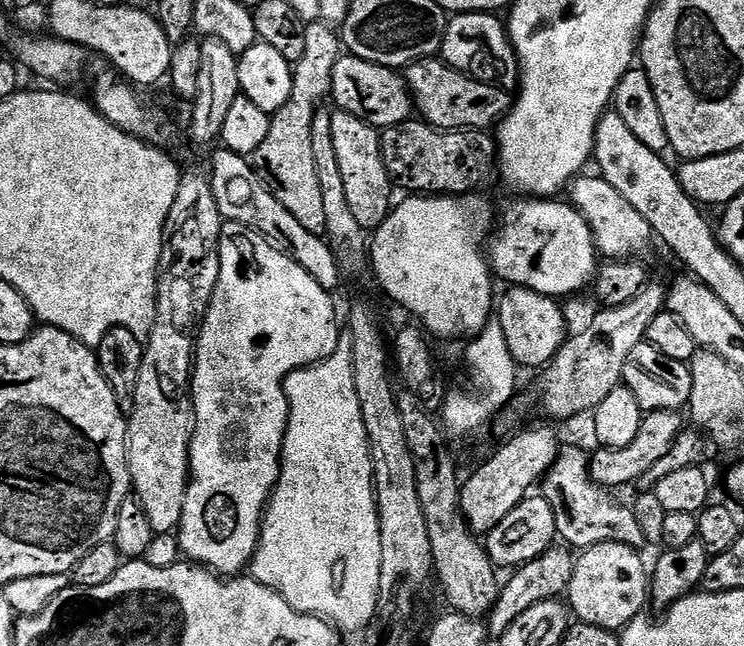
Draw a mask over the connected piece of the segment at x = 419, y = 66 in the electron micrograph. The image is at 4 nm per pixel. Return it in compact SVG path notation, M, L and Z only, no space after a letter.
M443 58L416 60L406 69L408 88L418 105L419 119L445 130L488 130L508 115L514 100L503 88L478 82L451 68Z

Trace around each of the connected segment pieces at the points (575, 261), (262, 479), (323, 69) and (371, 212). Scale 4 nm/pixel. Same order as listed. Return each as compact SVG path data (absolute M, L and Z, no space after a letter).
M532 198L527 202L524 202L528 204L516 204L513 206L513 208L508 208L505 210L504 220L506 223L508 223L508 225L506 225L500 233L498 233L499 231L495 233L495 236L497 236L496 241L494 241L492 244L492 252L490 244L490 267L493 273L499 277L499 279L501 276L501 278L505 280L505 285L515 286L518 288L529 288L530 290L534 290L543 296L561 298L560 296L572 296L575 294L575 292L582 291L587 284L589 287L589 285L595 281L598 271L598 253L596 251L596 242L592 237L590 222L586 220L583 214L577 210L577 208L572 207L571 203L564 202L564 204L559 204L560 202L561 201L556 198Z
M241 224L223 225L220 234L220 277L218 286L214 290L212 300L208 303L208 311L202 317L199 325L198 339L194 344L194 367L192 370L192 405L196 415L196 429L192 435L191 458L189 460L190 479L184 509L178 529L180 551L191 563L197 566L207 566L211 571L225 577L232 578L243 573L251 565L252 556L256 553L256 546L260 543L260 530L266 515L266 505L272 499L276 484L280 481L280 456L284 452L284 435L288 429L288 399L284 393L284 380L297 368L307 368L325 360L327 356L336 353L336 347L342 343L340 328L336 325L336 308L332 305L333 297L298 262L294 262L286 252L281 252L271 240L261 236L253 228Z
M308 25L306 51L292 70L294 90L290 94L290 102L286 102L282 110L271 113L270 134L266 134L266 142L262 142L250 157L256 173L268 183L274 198L278 198L278 202L282 202L282 206L286 206L286 210L290 210L290 214L310 230L310 234L319 236L325 235L327 226L318 166L314 162L312 129L316 110L331 97L334 66L338 66L341 55L342 36L333 25Z
M333 111L332 118L331 131L334 134L338 165L342 170L347 205L350 206L355 221L364 229L380 228L394 207L394 199L392 200L394 182L386 170L386 162L382 158L380 132L366 122L362 122L362 118L354 118L354 114L349 112Z

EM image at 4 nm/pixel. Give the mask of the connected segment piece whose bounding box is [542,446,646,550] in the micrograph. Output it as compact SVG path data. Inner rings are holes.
M561 447L551 470L542 481L542 495L554 510L557 537L573 550L593 548L606 542L618 542L637 550L643 549L646 541L642 526L638 526L635 511L629 505L627 508L626 505L619 504L609 489L594 482L588 469L588 457L589 453L580 448Z

